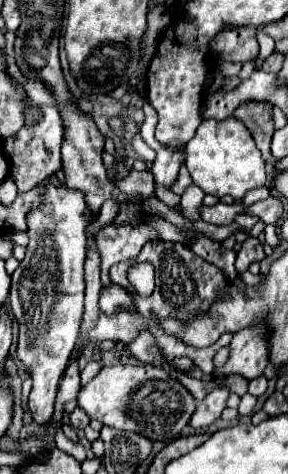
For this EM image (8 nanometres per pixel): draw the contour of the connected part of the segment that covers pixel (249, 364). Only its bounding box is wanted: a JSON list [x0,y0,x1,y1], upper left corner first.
[211,324,269,380]

